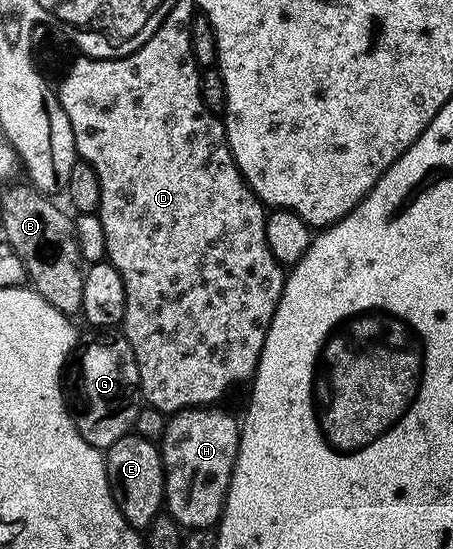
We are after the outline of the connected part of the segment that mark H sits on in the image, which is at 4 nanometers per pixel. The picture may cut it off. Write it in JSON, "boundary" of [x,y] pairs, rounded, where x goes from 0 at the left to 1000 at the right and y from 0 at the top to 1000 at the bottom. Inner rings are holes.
{"boundary":[[[466,738],[382,750],[369,761],[353,801],[366,893],[362,931],[404,964],[450,967],[470,962],[488,945],[499,918],[525,831],[530,770],[486,743]]]}

